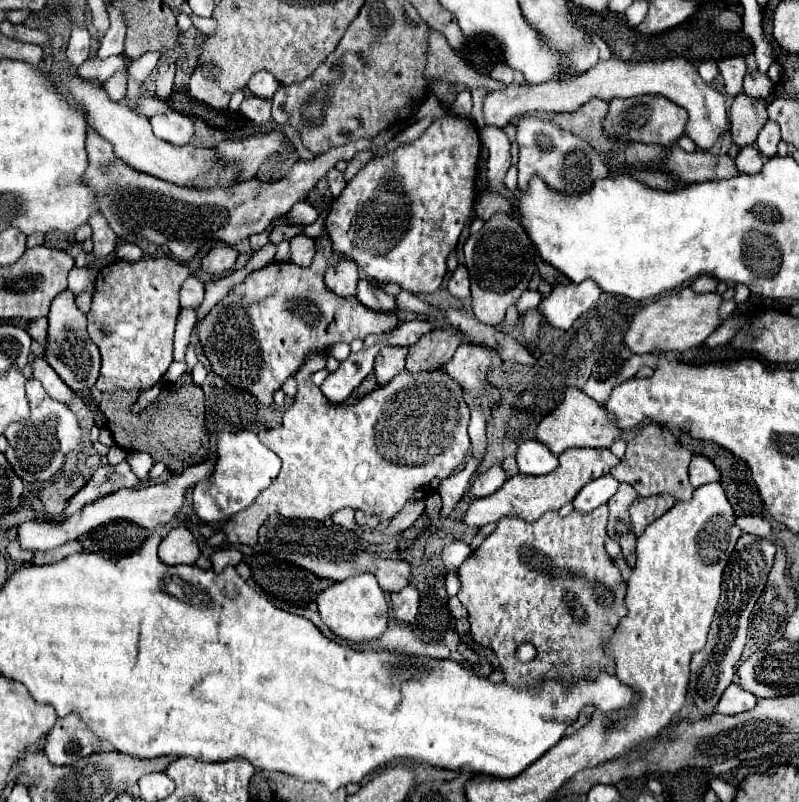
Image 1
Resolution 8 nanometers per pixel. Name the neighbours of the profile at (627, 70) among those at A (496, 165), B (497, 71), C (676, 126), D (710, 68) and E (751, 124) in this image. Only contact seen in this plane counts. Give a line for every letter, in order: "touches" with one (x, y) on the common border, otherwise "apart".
A: touches (494, 127)
B: touches (515, 83)
C: touches (661, 96)
D: touches (701, 76)
E: touches (728, 121)

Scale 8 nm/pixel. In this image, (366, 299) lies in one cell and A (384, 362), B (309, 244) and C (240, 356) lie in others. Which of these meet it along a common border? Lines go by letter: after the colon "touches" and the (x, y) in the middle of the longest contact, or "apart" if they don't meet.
A: apart
B: apart
C: touches (373, 308)

